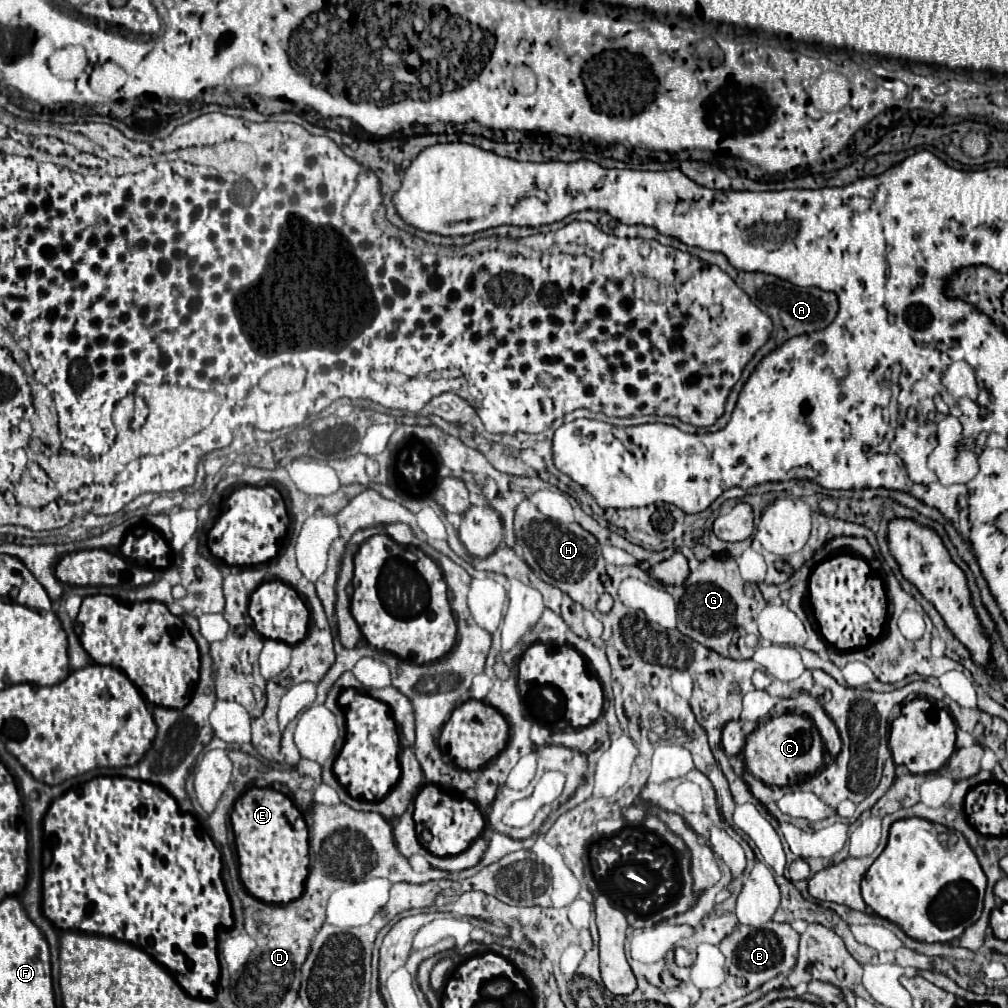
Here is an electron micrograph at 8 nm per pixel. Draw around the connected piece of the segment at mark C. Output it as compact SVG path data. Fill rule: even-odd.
M786 713L778 717L770 717L768 721L760 723L756 731L748 737L744 747L744 759L748 771L762 779L766 785L794 785L804 777L814 775L824 757L824 741L814 725L812 719L796 713Z

